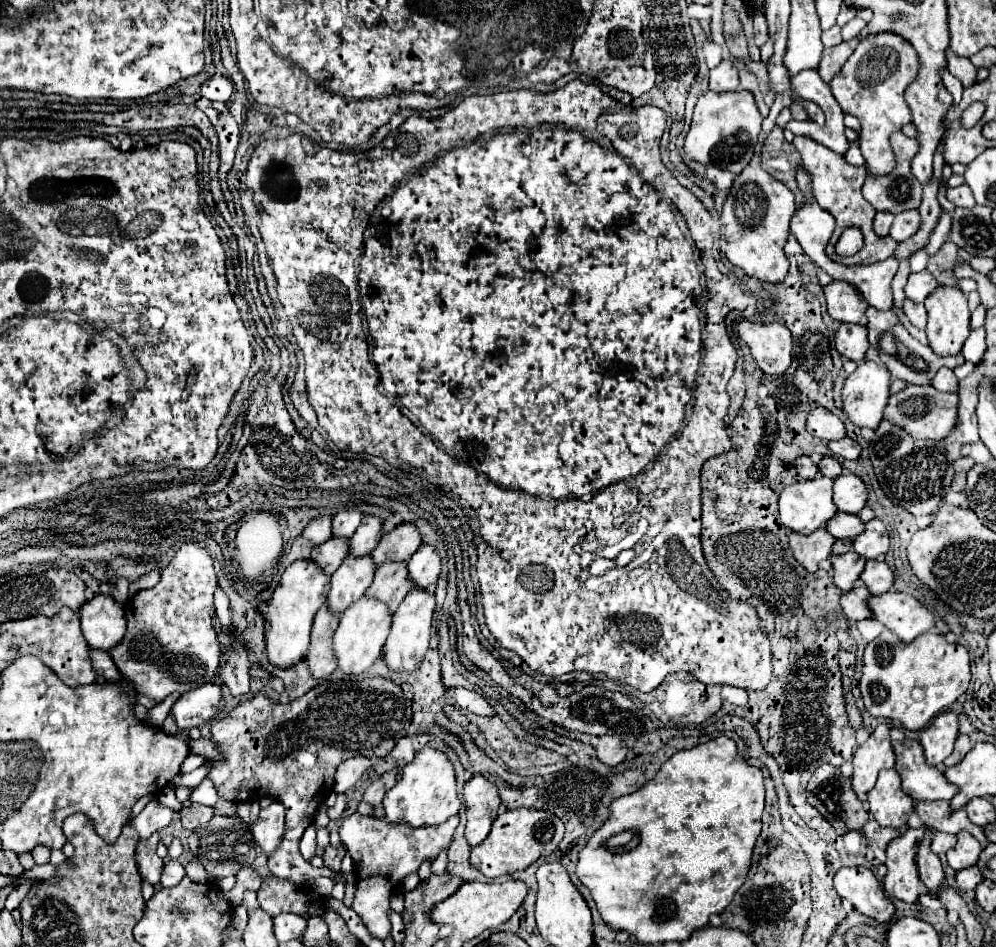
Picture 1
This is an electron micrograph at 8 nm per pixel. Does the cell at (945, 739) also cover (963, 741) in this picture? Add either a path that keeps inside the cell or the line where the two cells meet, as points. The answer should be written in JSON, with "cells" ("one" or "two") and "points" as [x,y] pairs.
{"cells":"two","points":[[943,766],[943,761],[947,757],[949,757],[949,755],[951,755],[951,753],[953,752],[957,737],[960,735]]}

